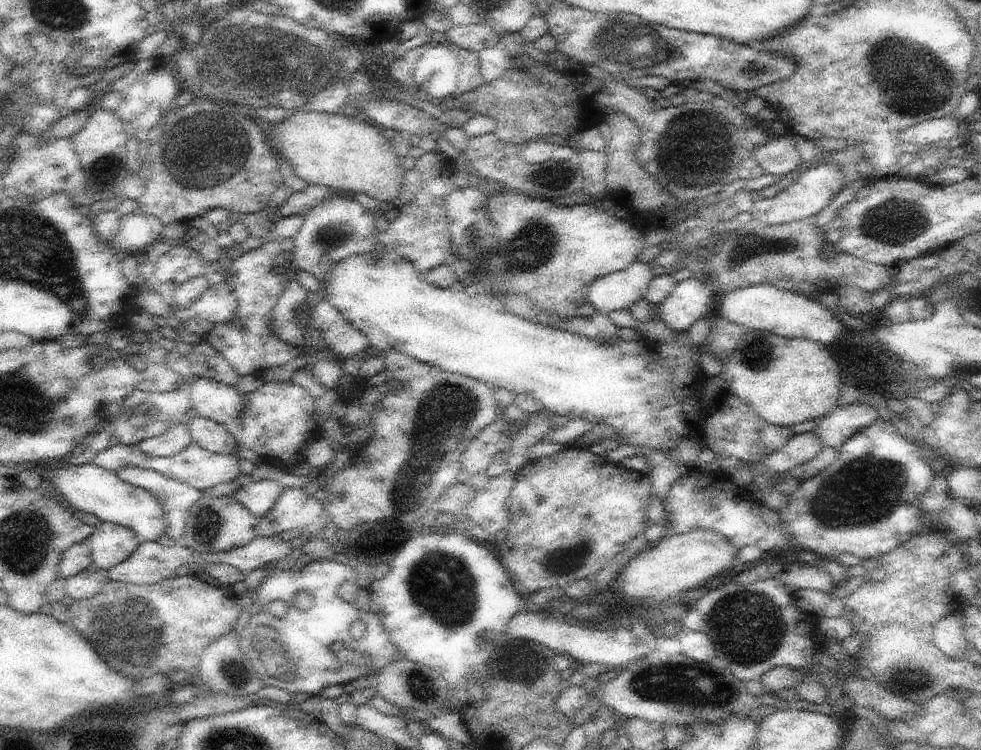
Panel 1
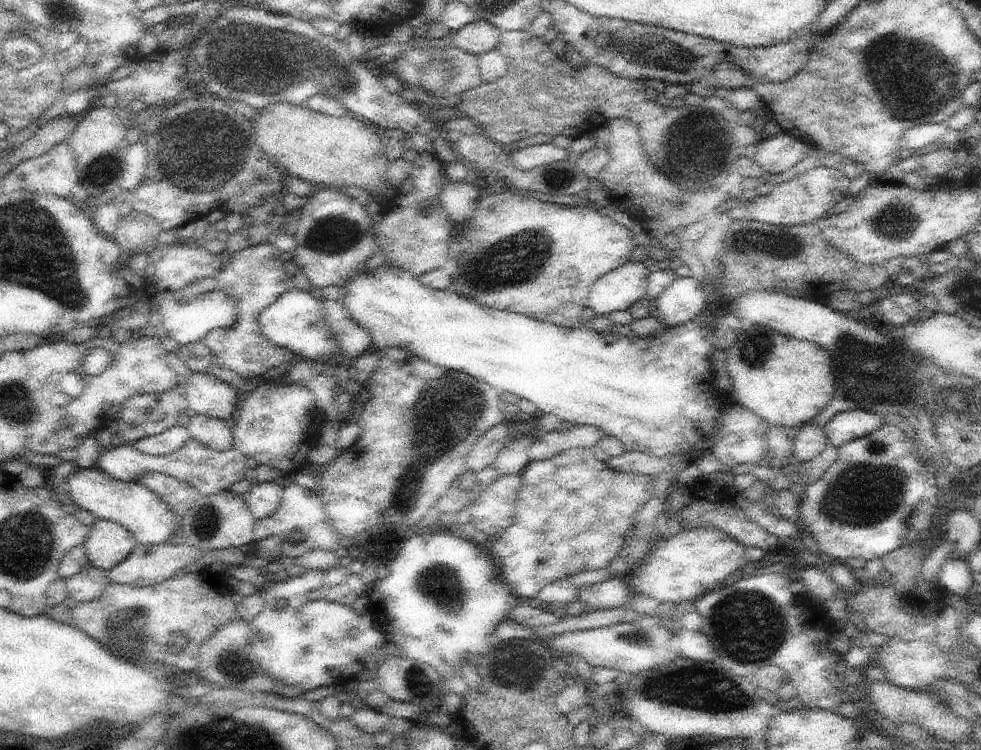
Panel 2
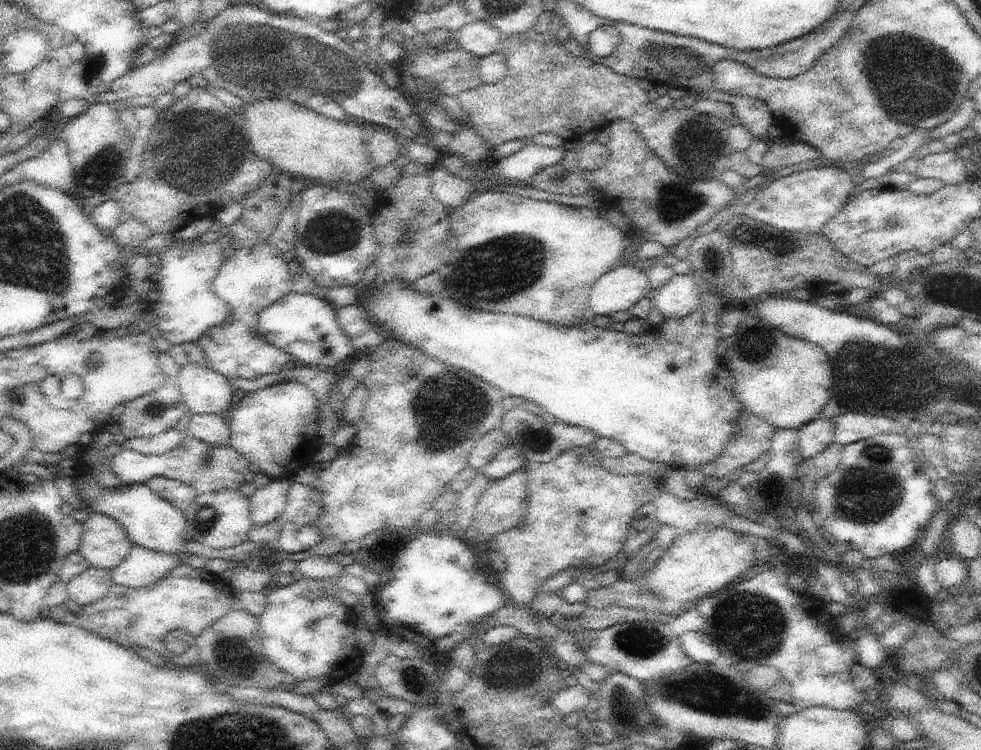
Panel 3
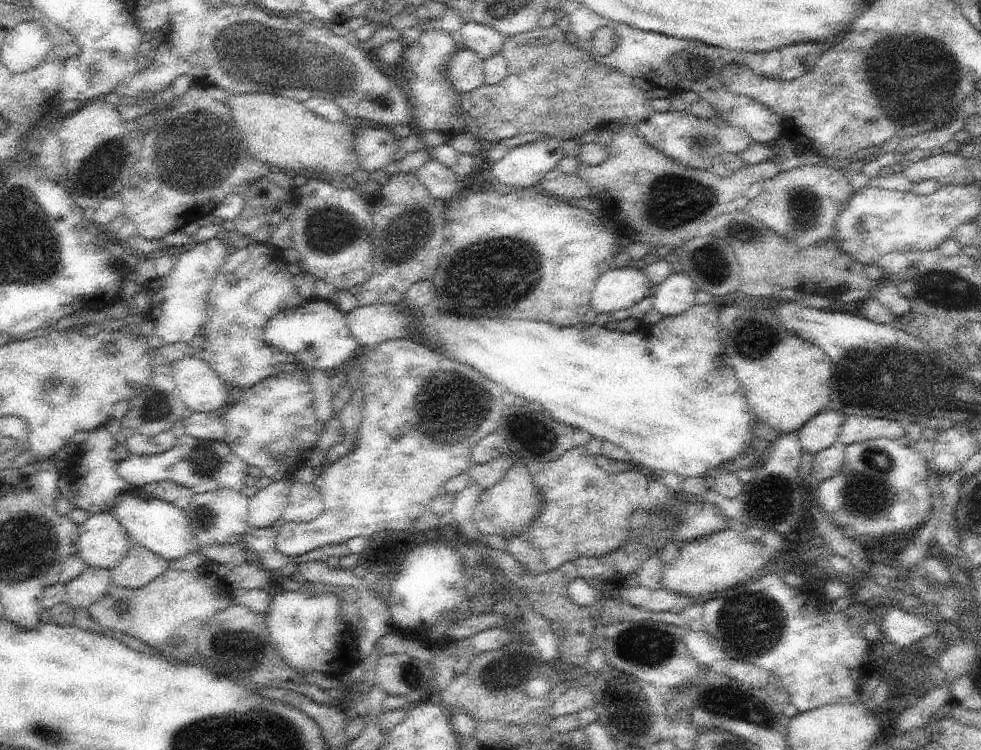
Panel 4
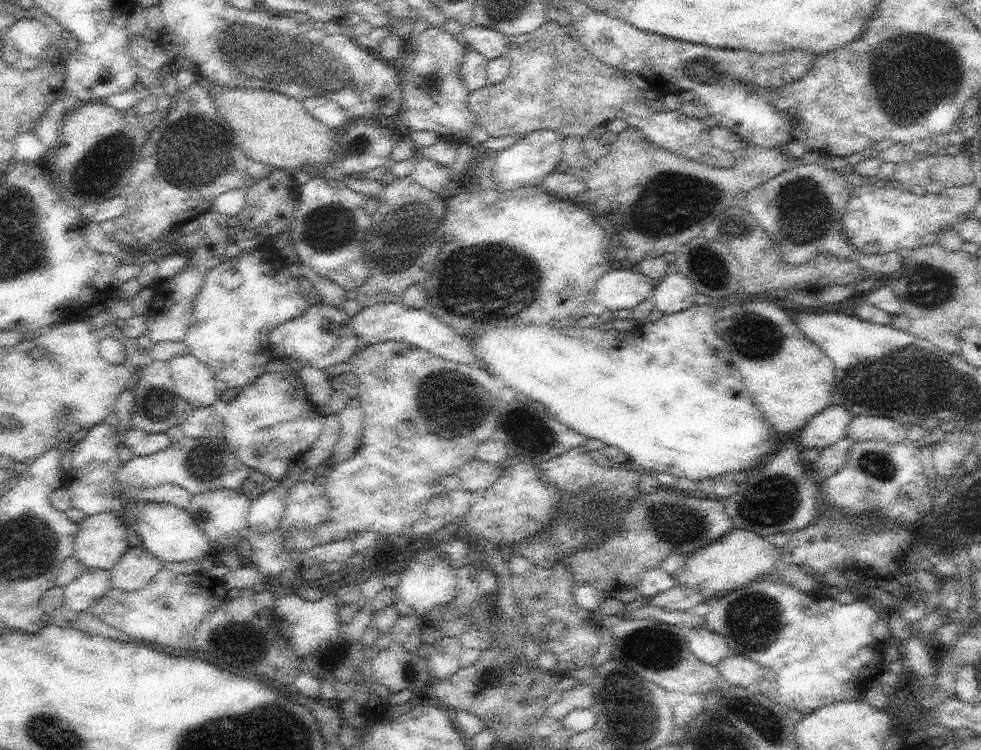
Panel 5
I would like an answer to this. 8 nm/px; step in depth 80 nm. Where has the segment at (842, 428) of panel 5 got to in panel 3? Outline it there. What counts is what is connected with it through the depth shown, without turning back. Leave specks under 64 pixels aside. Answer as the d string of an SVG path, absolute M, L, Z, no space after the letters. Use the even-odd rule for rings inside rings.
M818 416L799 431L802 459L814 458L834 442L834 419Z

